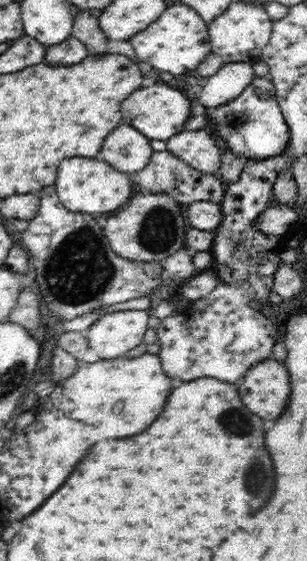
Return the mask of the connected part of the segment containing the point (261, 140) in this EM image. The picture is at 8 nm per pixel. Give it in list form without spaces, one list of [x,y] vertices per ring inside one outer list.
[[[255,76],[237,99],[208,111],[208,114],[211,117],[210,127],[223,146],[246,159],[269,159],[289,146],[289,127],[277,102],[275,87],[269,79]]]

